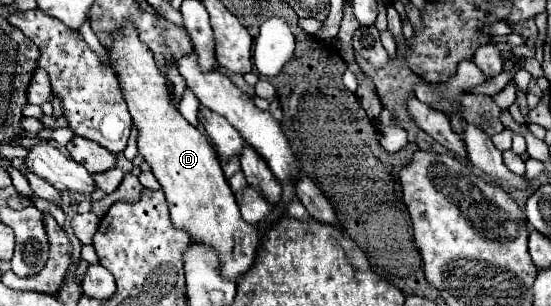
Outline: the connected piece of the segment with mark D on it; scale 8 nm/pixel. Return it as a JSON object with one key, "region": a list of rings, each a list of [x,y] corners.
{"region":[[[125,26],[119,34],[115,34],[109,54],[111,66],[121,84],[121,92],[127,100],[129,114],[139,130],[139,154],[151,166],[167,196],[173,226],[185,230],[193,242],[201,242],[215,250],[217,258],[221,260],[219,272],[223,278],[237,282],[255,262],[259,232],[253,224],[241,218],[239,206],[227,178],[223,176],[213,146],[171,104],[165,78],[157,70],[151,50],[139,42],[133,26]]]}

